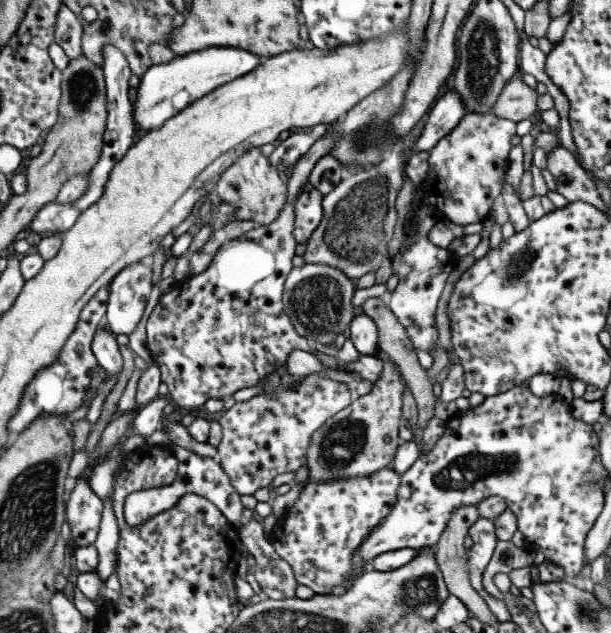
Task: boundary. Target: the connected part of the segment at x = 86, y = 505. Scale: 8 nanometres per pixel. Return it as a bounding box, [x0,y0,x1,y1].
[65,475,103,547]

